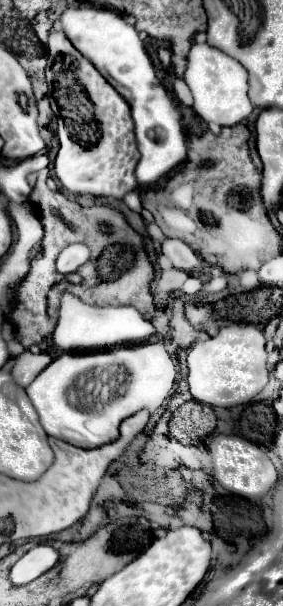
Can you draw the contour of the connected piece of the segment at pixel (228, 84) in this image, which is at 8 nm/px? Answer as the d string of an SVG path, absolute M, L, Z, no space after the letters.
M193 43L189 55L187 55L187 67L183 73L185 83L189 85L193 93L193 109L195 113L207 121L217 123L221 127L233 127L249 117L253 111L253 105L247 97L247 71L245 67L231 59L229 55L221 53L219 49L207 45L207 43Z

